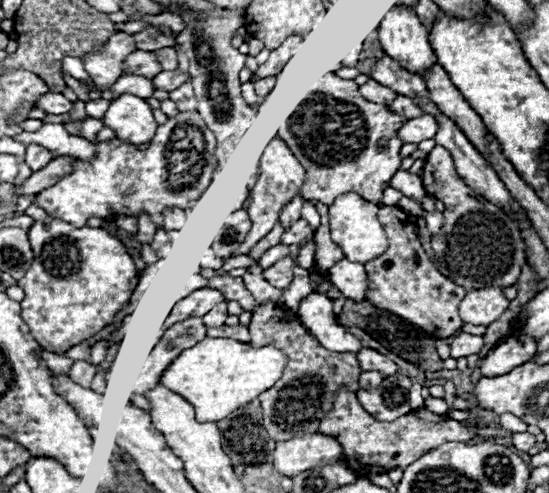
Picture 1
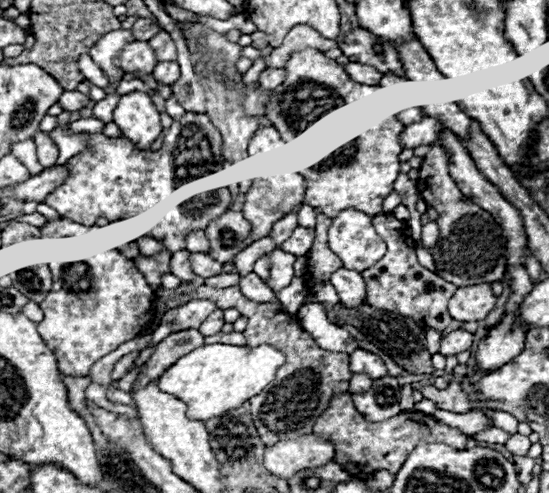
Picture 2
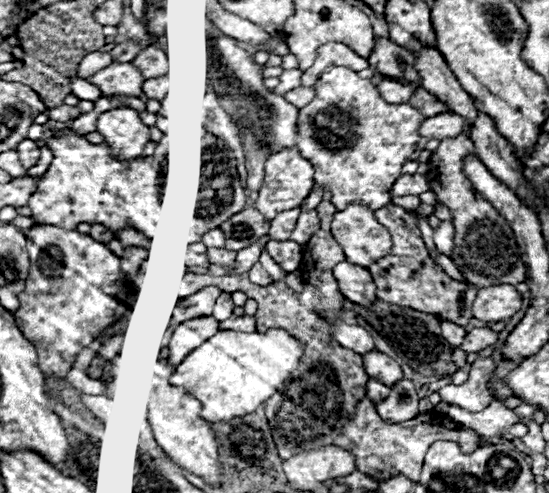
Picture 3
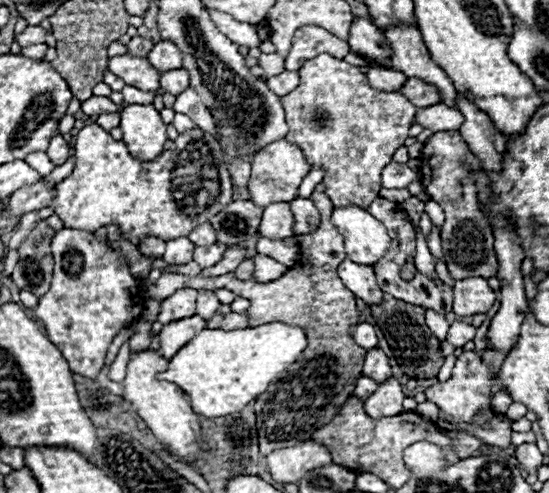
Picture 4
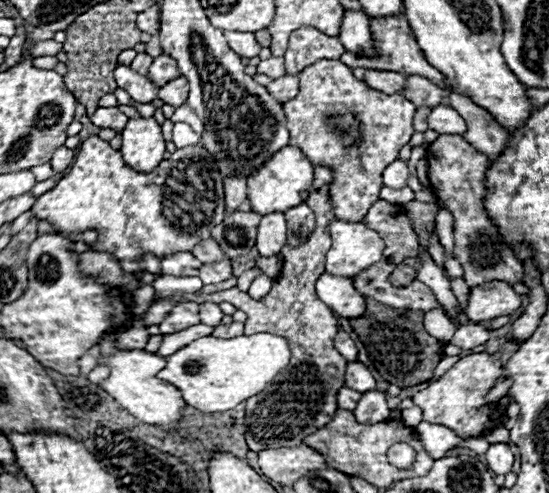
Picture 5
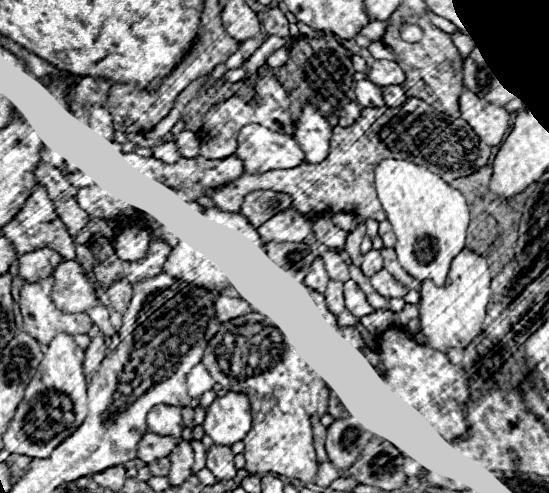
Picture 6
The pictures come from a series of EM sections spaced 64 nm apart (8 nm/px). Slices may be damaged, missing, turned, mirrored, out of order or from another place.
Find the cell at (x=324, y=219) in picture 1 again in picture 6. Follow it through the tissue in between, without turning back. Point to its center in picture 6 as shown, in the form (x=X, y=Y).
(x=417, y=132)

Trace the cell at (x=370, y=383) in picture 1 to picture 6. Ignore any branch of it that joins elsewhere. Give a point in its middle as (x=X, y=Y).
(x=392, y=95)

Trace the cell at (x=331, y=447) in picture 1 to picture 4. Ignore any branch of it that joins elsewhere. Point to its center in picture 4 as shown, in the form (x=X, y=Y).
(x=289, y=465)

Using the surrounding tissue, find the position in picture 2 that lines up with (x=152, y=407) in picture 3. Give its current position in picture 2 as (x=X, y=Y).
(x=140, y=409)

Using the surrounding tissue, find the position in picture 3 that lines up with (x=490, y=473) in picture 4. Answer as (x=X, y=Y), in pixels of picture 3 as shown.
(x=497, y=467)

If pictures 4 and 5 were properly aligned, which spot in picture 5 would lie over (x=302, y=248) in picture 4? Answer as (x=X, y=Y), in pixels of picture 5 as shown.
(x=289, y=259)

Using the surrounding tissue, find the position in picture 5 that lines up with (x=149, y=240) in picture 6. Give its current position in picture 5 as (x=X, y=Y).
(x=331, y=143)

